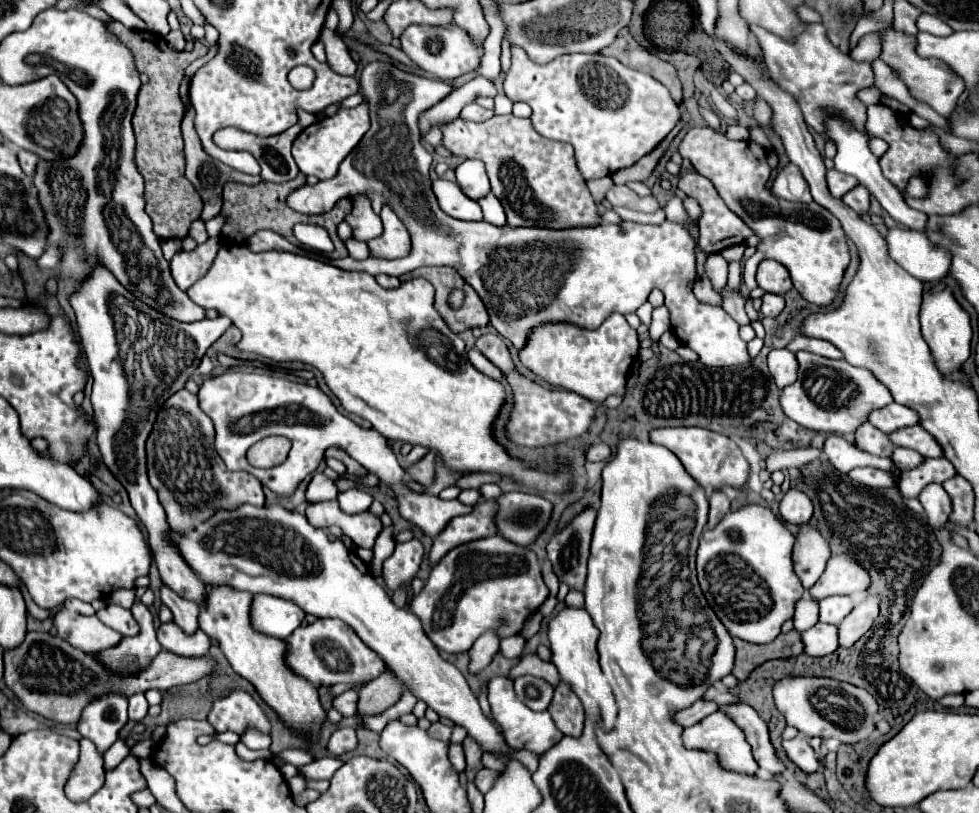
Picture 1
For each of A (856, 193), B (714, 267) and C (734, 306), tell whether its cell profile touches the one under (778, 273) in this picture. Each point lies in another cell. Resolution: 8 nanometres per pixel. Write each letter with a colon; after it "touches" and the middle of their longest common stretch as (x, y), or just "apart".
A: apart
B: apart
C: apart

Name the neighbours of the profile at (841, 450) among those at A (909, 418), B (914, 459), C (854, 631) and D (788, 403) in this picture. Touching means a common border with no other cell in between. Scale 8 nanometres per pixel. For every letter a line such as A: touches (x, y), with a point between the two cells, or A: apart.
A: apart
B: touches (894, 464)
C: apart
D: touches (835, 433)

